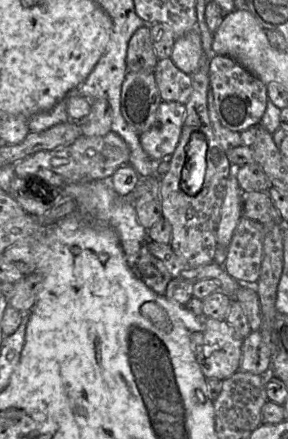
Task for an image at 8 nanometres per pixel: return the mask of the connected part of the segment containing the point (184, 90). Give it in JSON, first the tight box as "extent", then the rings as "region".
{"extent":[154,58,192,103],"region":[[[170,58],[157,62],[154,77],[161,100],[187,103],[192,93],[191,75],[181,71]]]}

